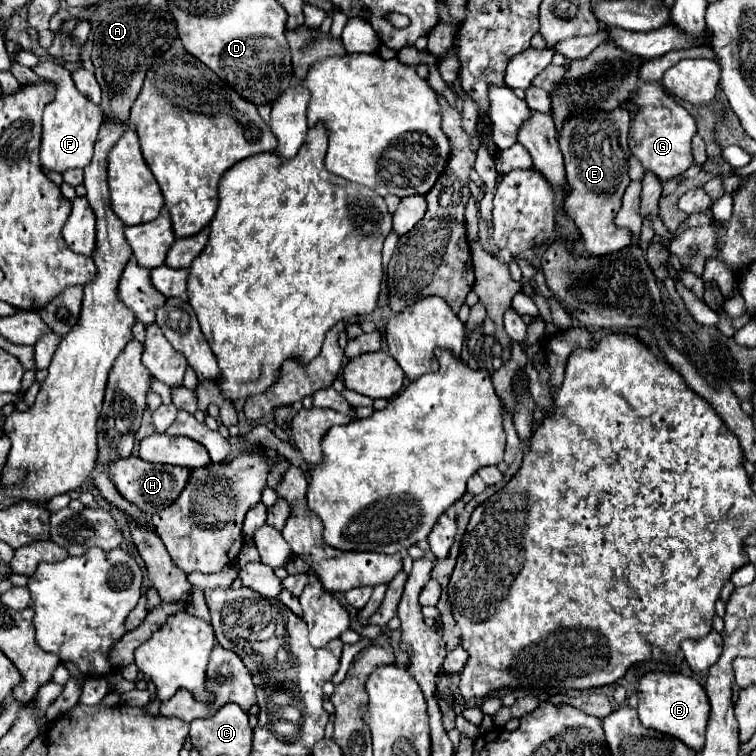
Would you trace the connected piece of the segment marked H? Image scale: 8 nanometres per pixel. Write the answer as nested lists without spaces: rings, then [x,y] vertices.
[[[131,454],[129,458],[123,460],[115,460],[115,464],[107,464],[107,468],[103,468],[103,472],[107,472],[107,476],[111,476],[117,492],[127,498],[131,504],[135,504],[139,510],[143,510],[143,514],[151,516],[153,512],[157,512],[159,508],[169,506],[185,488],[191,470],[189,468],[181,468],[181,466],[167,466],[167,464],[151,464],[145,460],[139,460],[137,454]]]

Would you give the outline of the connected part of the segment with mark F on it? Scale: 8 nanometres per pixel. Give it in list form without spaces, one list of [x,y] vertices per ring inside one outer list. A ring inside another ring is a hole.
[[[41,60],[37,66],[33,66],[33,72],[37,76],[49,78],[57,84],[57,96],[51,104],[45,106],[43,114],[43,138],[41,138],[41,166],[45,170],[55,170],[63,174],[69,168],[85,168],[91,164],[93,156],[93,144],[99,132],[99,126],[103,122],[103,112],[97,104],[87,100],[73,84],[71,72],[65,70],[61,64],[51,60]]]

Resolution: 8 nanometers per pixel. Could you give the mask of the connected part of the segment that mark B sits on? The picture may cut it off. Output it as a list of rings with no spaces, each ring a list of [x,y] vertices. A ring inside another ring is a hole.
[[[647,672],[637,686],[639,696],[639,720],[645,728],[653,728],[657,732],[669,734],[685,742],[695,752],[703,750],[705,744],[705,728],[709,718],[709,700],[703,686],[683,674],[665,674],[665,672]]]

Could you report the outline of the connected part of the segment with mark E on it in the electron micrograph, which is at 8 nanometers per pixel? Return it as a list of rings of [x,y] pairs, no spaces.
[[[615,108],[613,112],[589,112],[587,116],[595,116],[595,122],[583,122],[583,114],[579,114],[567,120],[563,130],[559,132],[565,176],[569,186],[573,188],[571,196],[565,198],[565,212],[579,228],[585,252],[603,256],[617,252],[631,242],[631,232],[613,224],[613,218],[621,208],[621,196],[631,182],[627,176],[629,112],[625,108]]]

